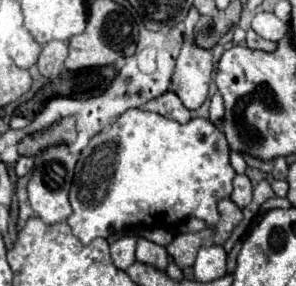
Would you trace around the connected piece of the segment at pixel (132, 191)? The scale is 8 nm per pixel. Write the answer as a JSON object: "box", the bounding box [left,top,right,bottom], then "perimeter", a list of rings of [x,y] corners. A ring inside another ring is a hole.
{"box":[68,108,236,244],"perimeter":[[[130,108],[120,114],[108,130],[96,134],[88,148],[82,150],[70,188],[72,216],[68,218],[68,224],[82,244],[90,244],[94,238],[110,238],[124,226],[146,222],[148,210],[150,224],[164,220],[166,216],[172,216],[172,222],[194,216],[204,220],[208,228],[214,228],[220,218],[218,202],[222,198],[230,198],[234,176],[236,172],[230,166],[230,148],[226,136],[208,118],[192,118],[190,122],[180,124],[156,112]]]}

